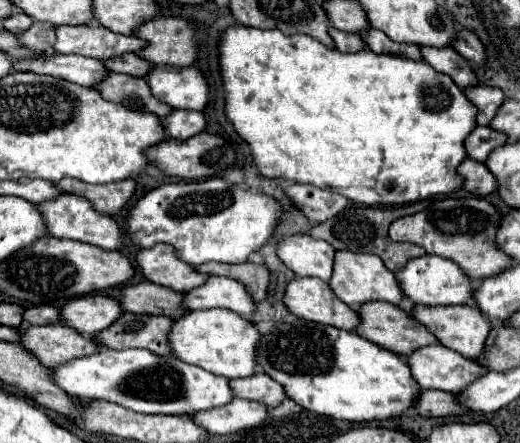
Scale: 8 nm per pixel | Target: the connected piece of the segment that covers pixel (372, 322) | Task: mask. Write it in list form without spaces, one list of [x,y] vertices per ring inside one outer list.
[[[369,302],[359,310],[359,314],[361,314],[361,326],[357,328],[357,334],[387,348],[387,350],[391,350],[391,352],[395,352],[395,354],[409,356],[419,348],[425,348],[429,344],[437,344],[435,334],[425,330],[425,326],[421,322],[417,322],[409,312],[405,312],[393,304]]]

